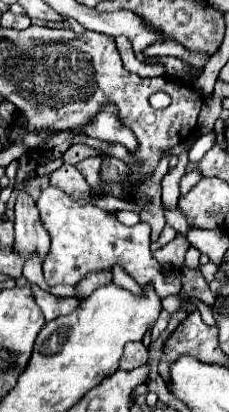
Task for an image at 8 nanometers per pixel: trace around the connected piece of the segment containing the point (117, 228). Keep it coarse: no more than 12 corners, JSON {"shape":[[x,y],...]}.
{"shape":[[58,187],[38,209],[52,239],[48,285],[120,265],[160,297],[176,273],[152,257],[148,223],[126,227]]}

